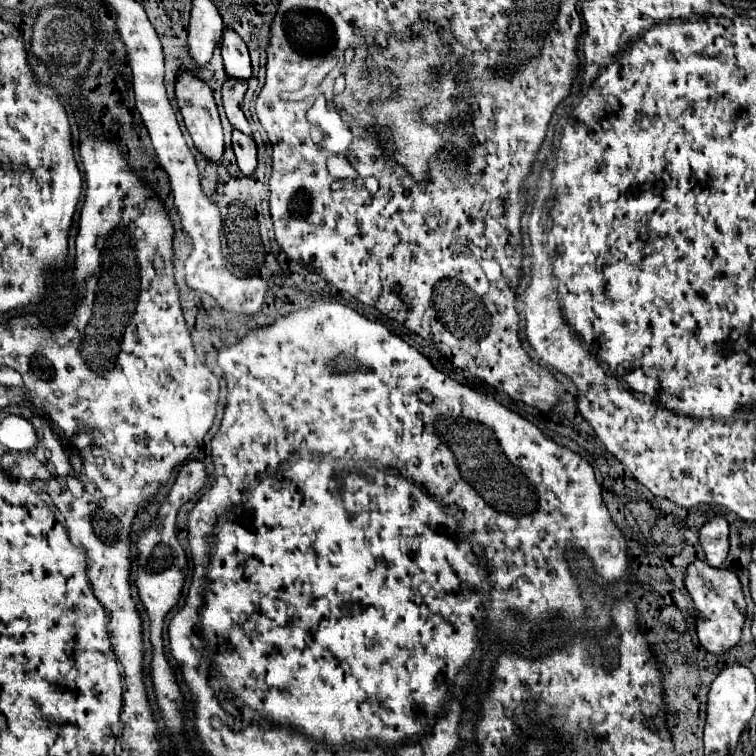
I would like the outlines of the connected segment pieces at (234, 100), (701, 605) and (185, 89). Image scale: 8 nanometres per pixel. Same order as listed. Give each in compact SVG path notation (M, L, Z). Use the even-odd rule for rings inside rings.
M226 80L224 86L222 86L222 100L224 100L224 110L226 110L226 116L230 120L230 124L244 132L246 136L252 136L252 130L250 130L250 124L240 108L242 100L244 100L244 92L248 88L248 82L240 82L240 80Z
M694 560L686 568L684 586L694 602L696 634L698 634L700 644L712 654L720 654L736 646L740 640L744 618L746 618L746 602L742 596L738 576L732 570L712 568L704 560Z
M182 72L178 76L178 84L176 84L176 100L184 118L184 126L190 132L194 146L200 150L200 154L210 162L210 164L220 164L222 160L222 152L224 152L224 132L220 126L220 116L216 110L216 102L212 96L212 90L196 76L192 76L190 72Z

